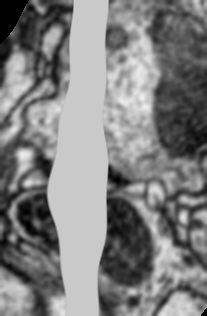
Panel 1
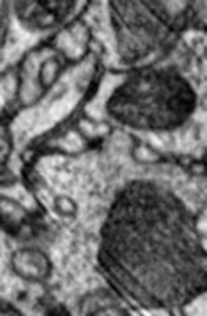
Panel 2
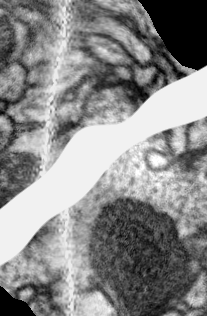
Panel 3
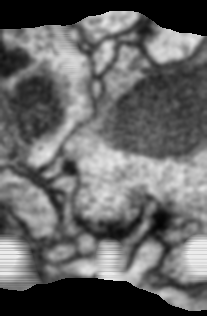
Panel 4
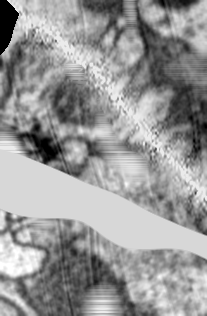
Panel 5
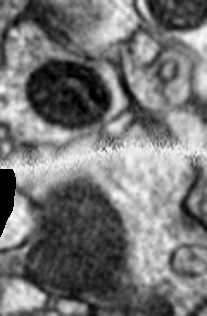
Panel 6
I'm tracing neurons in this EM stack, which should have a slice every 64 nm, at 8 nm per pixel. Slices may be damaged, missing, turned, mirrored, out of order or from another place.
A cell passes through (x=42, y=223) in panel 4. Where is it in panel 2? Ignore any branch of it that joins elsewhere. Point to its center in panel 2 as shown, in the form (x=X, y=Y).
(x=31, y=122)

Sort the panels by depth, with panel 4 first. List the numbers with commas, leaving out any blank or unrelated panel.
4, 3, 2, 6, 1, 5

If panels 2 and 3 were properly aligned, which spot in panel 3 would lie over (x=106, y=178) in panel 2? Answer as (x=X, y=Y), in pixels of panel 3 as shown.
(x=115, y=187)

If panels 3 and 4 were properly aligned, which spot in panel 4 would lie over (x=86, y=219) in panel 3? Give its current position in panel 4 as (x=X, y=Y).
(x=105, y=115)

